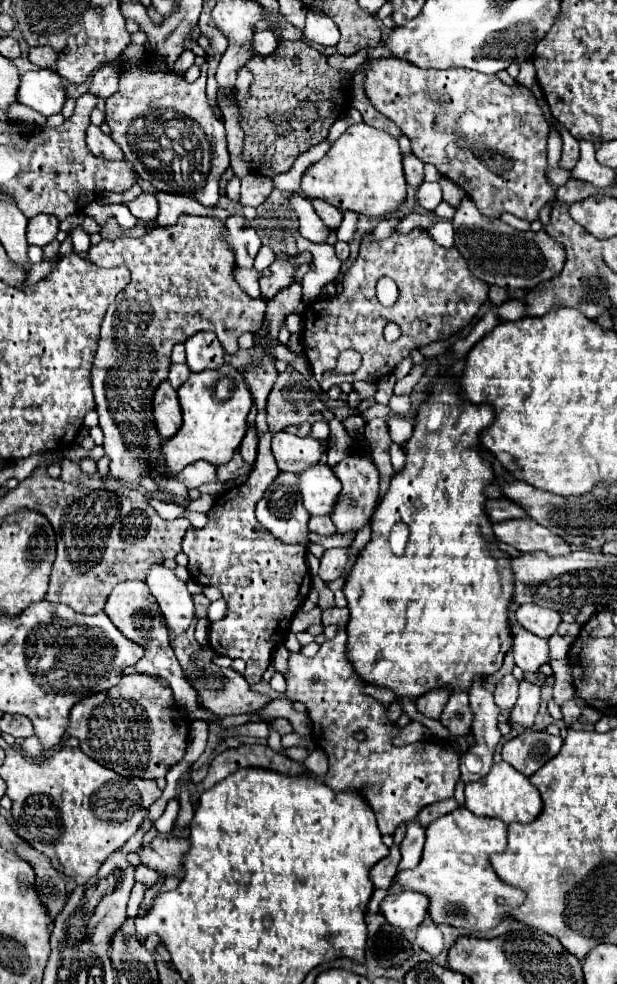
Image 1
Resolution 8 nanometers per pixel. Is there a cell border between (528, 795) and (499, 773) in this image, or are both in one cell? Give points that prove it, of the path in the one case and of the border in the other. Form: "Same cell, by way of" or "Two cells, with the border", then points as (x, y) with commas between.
Same cell, by way of (502, 773)

